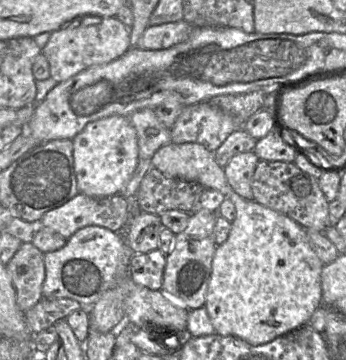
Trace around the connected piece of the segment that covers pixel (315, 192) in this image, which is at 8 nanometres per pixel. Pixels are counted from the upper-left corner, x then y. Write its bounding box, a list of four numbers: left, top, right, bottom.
[251,160,329,232]

